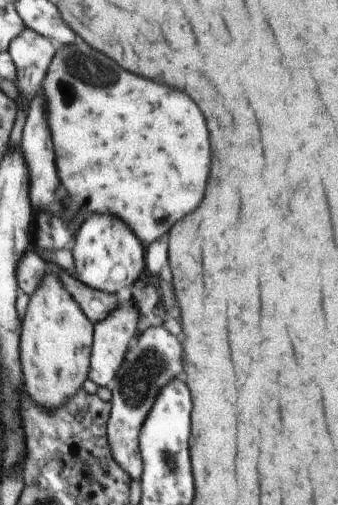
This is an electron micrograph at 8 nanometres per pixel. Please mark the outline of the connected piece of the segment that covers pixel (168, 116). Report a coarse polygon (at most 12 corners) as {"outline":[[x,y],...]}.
{"outline":[[81,37],[43,78],[71,209],[139,241],[199,207],[205,119]]}

